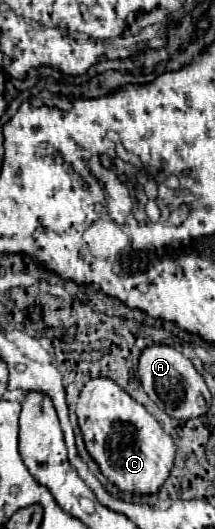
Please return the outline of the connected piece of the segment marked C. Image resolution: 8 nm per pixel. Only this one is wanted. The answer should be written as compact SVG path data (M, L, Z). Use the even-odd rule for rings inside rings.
M101 375L85 383L77 401L77 419L89 455L99 463L101 473L121 491L155 493L169 477L175 459L173 437L111 377Z

